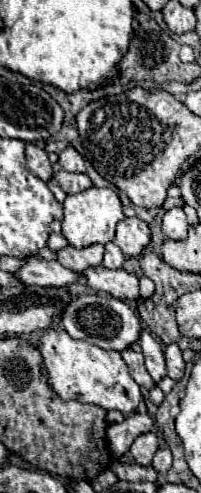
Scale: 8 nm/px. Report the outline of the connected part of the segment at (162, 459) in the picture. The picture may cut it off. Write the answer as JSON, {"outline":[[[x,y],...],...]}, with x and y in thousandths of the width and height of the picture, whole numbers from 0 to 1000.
{"outline":[[[796,909],[796,913],[776,917],[776,925],[766,925],[756,945],[766,945],[766,953],[776,953],[796,966],[816,966],[816,961],[846,953],[846,945],[856,945],[856,921],[846,921],[846,913],[836,913],[836,909]]]}

